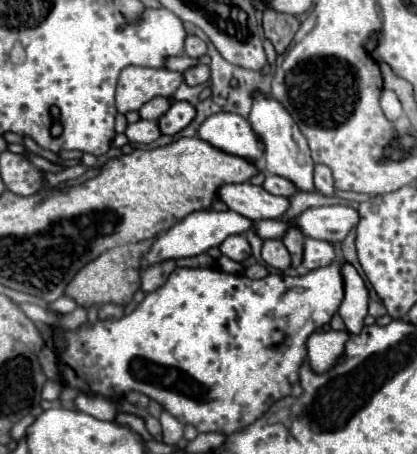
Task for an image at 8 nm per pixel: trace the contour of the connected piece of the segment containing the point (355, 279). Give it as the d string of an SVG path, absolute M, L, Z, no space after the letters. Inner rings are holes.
M342 264L344 274L344 300L340 304L338 314L342 316L350 334L358 334L362 330L364 316L368 314L368 290L364 280L350 264Z

